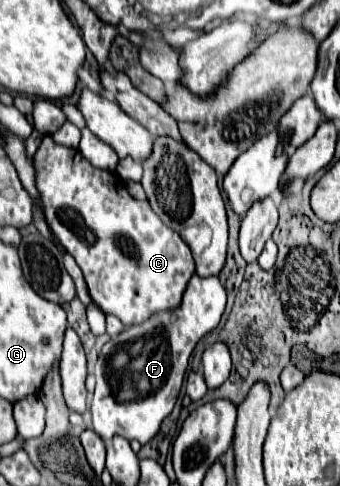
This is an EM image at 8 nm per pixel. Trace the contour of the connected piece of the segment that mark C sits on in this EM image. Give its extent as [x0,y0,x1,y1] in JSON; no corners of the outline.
[35,135,195,327]

